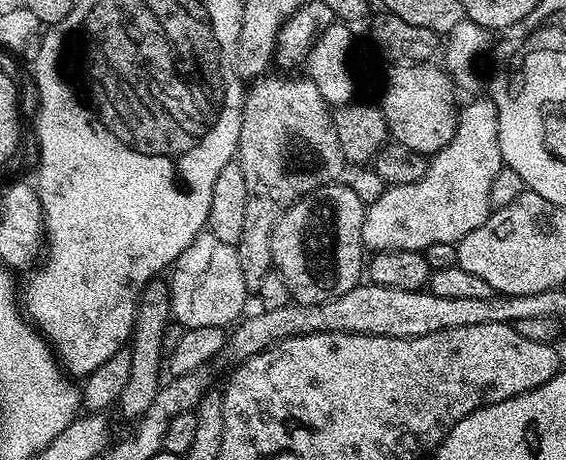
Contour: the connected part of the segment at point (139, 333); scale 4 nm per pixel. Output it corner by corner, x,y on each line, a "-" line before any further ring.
153,280
140,292
140,301
136,304
136,323
132,326
130,339
130,380
126,380
126,388
122,388
122,396
118,403
118,409
132,420
138,420
154,404
156,393
162,385
162,363
166,355
162,350
162,340
172,314
172,300
170,286
167,281

